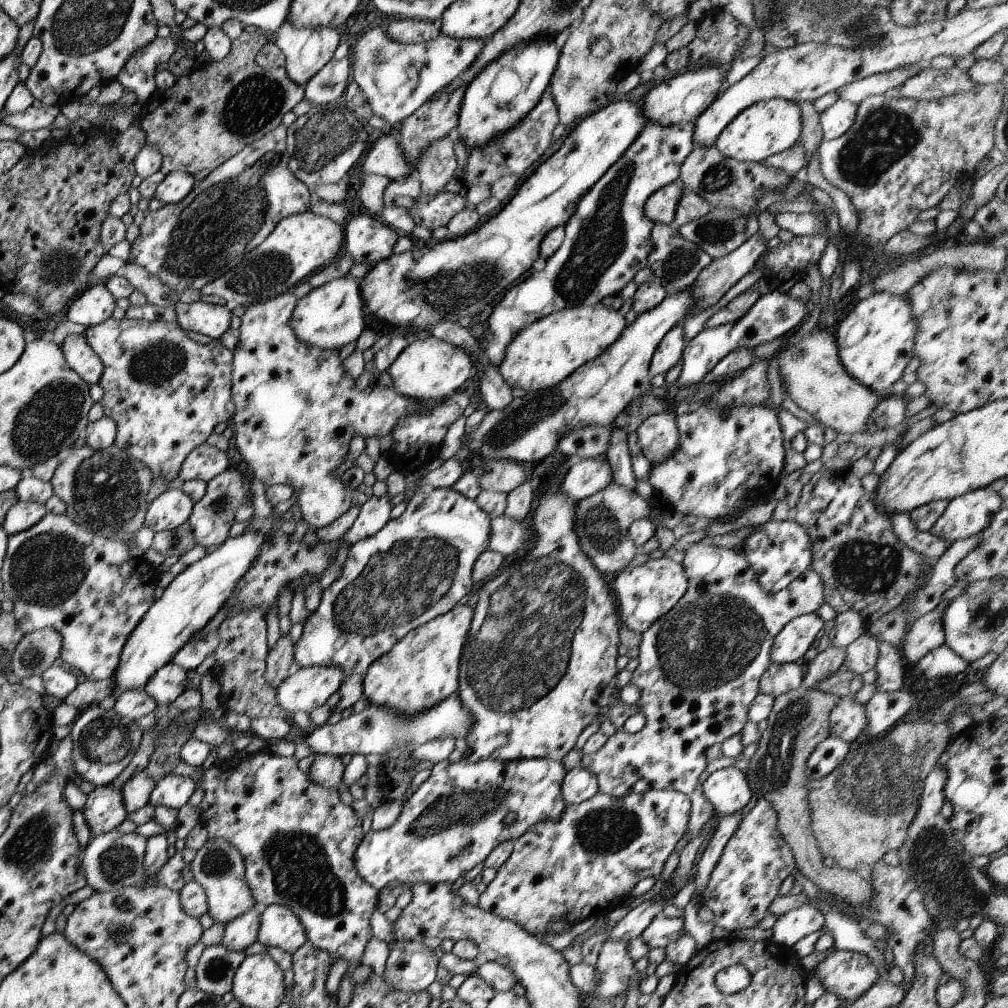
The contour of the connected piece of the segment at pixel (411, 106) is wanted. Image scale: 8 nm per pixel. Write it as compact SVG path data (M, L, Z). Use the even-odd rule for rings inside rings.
M377 26L363 33L350 48L350 78L359 86L367 98L372 114L383 118L387 128L395 126L413 114L423 102L447 84L463 70L471 66L483 48L484 40L457 40L439 33L435 40L419 44L393 42L383 26Z

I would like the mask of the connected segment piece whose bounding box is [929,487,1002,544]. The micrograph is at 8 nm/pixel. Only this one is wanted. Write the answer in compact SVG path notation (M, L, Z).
M987 487L952 498L929 532L947 544L985 530L1001 508L1001 498Z

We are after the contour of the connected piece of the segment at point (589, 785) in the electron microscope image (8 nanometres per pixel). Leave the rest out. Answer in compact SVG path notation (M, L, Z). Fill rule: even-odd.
M577 766L565 772L560 789L561 798L566 805L577 804L598 791L597 779L591 772Z

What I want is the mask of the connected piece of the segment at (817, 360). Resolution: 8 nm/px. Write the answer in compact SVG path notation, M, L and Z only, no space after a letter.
M827 332L808 333L797 344L787 346L777 360L778 375L785 388L785 396L801 410L805 410L823 427L836 433L862 433L869 414L880 398L876 392L867 390L855 382L843 370L833 335Z

